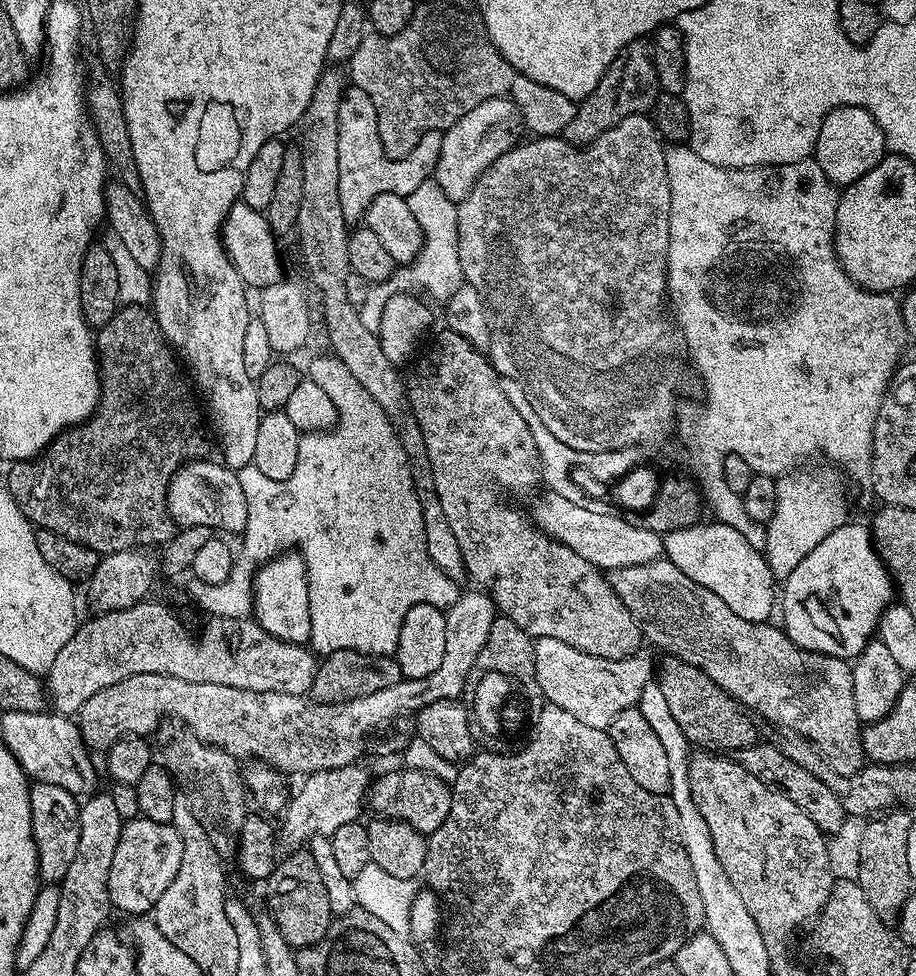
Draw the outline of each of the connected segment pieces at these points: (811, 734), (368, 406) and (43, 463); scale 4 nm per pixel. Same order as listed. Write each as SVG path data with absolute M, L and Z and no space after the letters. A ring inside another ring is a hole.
M666 558L644 565L616 568L610 572L610 581L614 594L622 598L622 606L630 610L647 643L649 640L665 648L663 651L667 655L701 668L737 704L748 710L756 708L757 717L765 716L770 723L797 732L797 737L807 740L820 753L831 771L840 776L855 776L865 767L864 748L860 745L862 722L854 710L852 664L849 661L836 656L821 656L818 652L804 652L793 644L783 627L771 628L768 622L751 624L738 618L738 614L718 598L718 594L710 594L710 590L686 578L686 574Z
M325 354L325 356L314 357L308 364L306 376L307 379L313 380L315 385L322 386L327 397L333 402L334 410L337 411L336 423L331 430L305 432L301 435L298 442L298 462L294 466L294 474L290 474L290 478L285 480L266 478L266 474L259 472L253 463L239 469L242 494L246 494L246 506L248 507L246 518L252 518L252 520L260 518L260 508L266 508L264 504L268 504L270 512L276 510L274 518L278 518L278 524L296 524L286 534L286 540L290 540L290 542L284 542L284 544L300 544L300 548L304 548L304 553L301 555L308 556L308 568L312 568L313 609L311 609L310 634L312 639L310 648L313 653L325 657L338 650L358 650L362 654L371 656L392 656L398 646L398 634L402 630L402 618L406 618L406 610L419 604L429 604L435 608L447 610L457 598L457 581L441 572L428 556L424 541L424 515L420 509L420 499L416 497L416 487L412 481L412 471L408 465L406 450L402 450L402 442L398 442L393 417L387 416L382 410L382 406L378 406L378 402L374 402L374 398L370 398L370 394L366 394L366 390L362 390L360 383L352 377L350 370L346 370L346 366L342 366L342 362L337 356Z
M125 304L117 310L114 314L114 318L110 318L110 322L106 322L106 326L102 326L95 333L94 343L96 345L96 355L98 357L98 363L100 365L100 400L96 404L96 409L92 411L92 415L88 417L87 420L84 421L83 424L76 424L72 428L67 428L64 432L60 433L60 435L54 437L51 444L48 445L47 448L44 449L43 452L40 453L39 456L31 459L31 460L17 460L15 463L11 465L12 468L8 472L8 481L6 481L6 487L8 493L12 496L13 502L20 507L20 512L27 518L27 520L33 524L37 529L45 528L46 530L50 530L54 534L62 534L66 538L70 538L74 542L78 542L82 546L86 546L90 550L94 550L95 552L99 552L101 554L107 554L110 552L131 552L133 550L143 549L145 546L152 546L148 544L159 544L159 546L164 546L168 543L173 536L176 535L178 531L178 525L175 520L173 520L172 515L168 513L168 491L170 490L170 486L172 485L172 479L176 476L176 471L185 464L198 460L209 455L208 452L208 440L204 437L204 428L206 432L206 416L202 411L201 401L198 399L197 393L194 391L193 385L190 383L189 377L186 375L185 369L182 367L181 361L178 359L173 347L169 344L167 338L162 334L162 330L158 326L158 322L156 321L156 317L152 315L151 311L147 307L141 306L139 304Z

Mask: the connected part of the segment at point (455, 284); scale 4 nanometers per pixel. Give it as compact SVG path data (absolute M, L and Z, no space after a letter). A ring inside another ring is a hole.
M429 178L422 186L418 186L418 190L411 192L406 199L411 213L414 214L418 225L424 231L424 244L415 261L407 266L397 267L389 279L373 283L366 294L366 302L359 305L362 326L366 326L366 330L375 333L379 333L382 310L391 296L420 290L416 288L425 288L434 299L446 302L462 283L460 259L458 258L457 201L446 198L446 194L442 192L442 186L438 186L435 179L432 178Z

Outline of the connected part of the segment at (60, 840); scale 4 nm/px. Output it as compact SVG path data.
M33 783L30 788L32 801L32 837L36 843L39 879L45 885L59 885L66 870L70 870L70 862L74 862L74 854L78 854L78 834L80 833L80 804L77 797L62 786Z

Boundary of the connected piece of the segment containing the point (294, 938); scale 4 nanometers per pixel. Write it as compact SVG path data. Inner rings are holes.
M292 850L284 861L277 863L268 875L268 908L272 921L282 930L282 938L294 950L309 948L317 944L332 925L334 913L330 906L330 898L326 895L326 886L322 883L322 874L318 874L318 866L312 853L307 850Z

